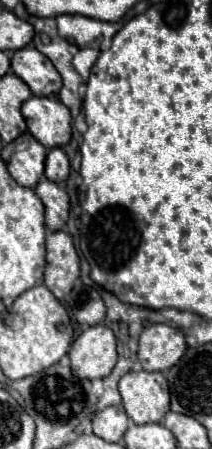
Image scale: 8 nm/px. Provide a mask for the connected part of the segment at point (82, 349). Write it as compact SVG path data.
M103 324L85 328L71 344L69 358L75 376L87 380L105 378L117 362L113 330Z

